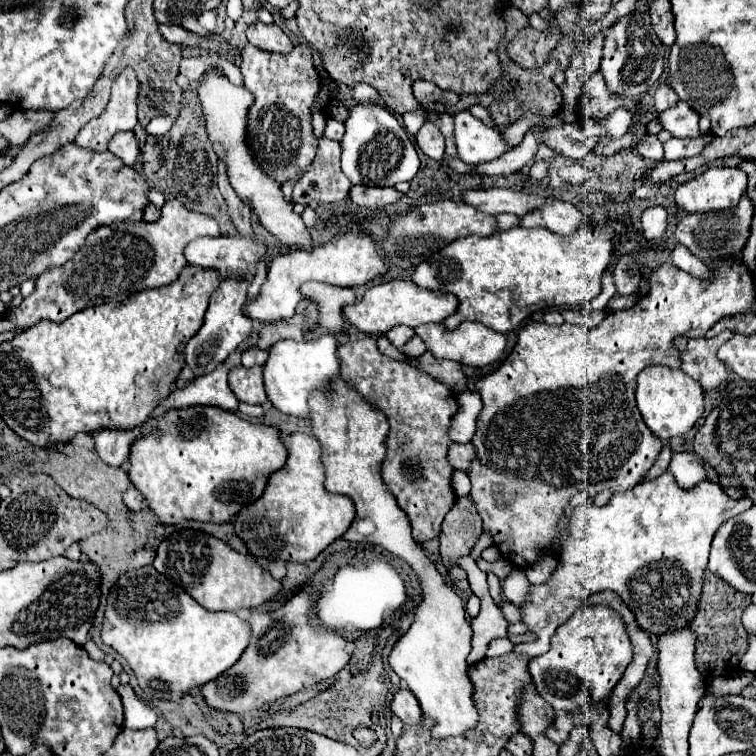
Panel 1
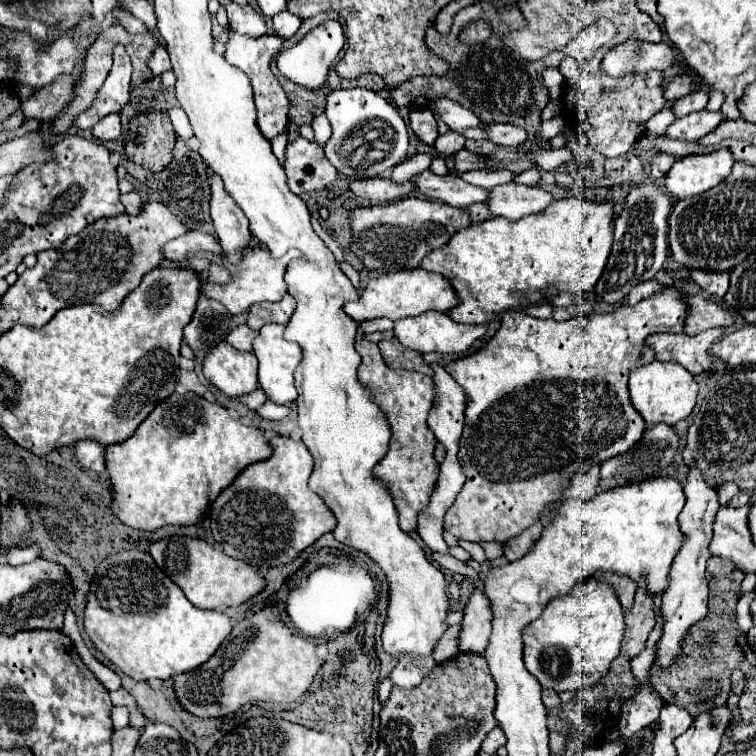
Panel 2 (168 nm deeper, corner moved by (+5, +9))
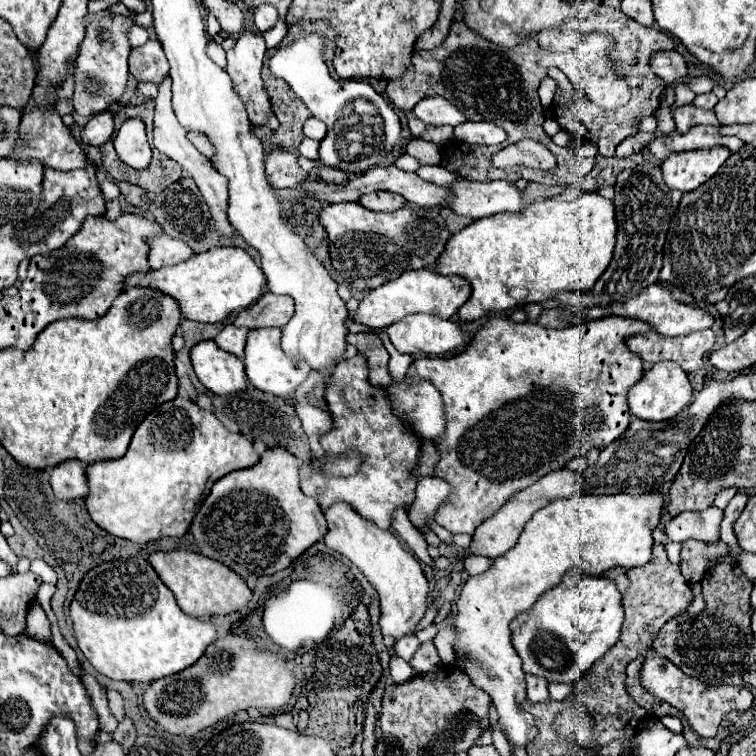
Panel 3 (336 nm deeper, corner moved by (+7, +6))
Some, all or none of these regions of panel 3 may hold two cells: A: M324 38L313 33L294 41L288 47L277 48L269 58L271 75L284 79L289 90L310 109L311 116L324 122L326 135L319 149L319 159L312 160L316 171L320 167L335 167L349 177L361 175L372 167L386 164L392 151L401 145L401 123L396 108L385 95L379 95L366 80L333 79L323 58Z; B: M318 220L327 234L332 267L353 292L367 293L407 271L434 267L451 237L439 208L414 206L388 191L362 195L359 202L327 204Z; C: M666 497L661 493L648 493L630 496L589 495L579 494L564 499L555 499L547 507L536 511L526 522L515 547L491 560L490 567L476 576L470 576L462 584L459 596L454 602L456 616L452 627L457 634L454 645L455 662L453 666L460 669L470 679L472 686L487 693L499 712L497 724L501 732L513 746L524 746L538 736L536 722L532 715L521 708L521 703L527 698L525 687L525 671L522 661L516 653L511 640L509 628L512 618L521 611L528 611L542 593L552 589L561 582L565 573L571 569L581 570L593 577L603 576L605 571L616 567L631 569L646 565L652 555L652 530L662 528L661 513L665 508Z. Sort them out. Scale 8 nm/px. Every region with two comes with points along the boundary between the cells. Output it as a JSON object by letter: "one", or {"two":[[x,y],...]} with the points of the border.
{"A":"one","B":{"two":[[359,201],[363,206],[376,211],[389,211],[407,203]]},"C":"one"}

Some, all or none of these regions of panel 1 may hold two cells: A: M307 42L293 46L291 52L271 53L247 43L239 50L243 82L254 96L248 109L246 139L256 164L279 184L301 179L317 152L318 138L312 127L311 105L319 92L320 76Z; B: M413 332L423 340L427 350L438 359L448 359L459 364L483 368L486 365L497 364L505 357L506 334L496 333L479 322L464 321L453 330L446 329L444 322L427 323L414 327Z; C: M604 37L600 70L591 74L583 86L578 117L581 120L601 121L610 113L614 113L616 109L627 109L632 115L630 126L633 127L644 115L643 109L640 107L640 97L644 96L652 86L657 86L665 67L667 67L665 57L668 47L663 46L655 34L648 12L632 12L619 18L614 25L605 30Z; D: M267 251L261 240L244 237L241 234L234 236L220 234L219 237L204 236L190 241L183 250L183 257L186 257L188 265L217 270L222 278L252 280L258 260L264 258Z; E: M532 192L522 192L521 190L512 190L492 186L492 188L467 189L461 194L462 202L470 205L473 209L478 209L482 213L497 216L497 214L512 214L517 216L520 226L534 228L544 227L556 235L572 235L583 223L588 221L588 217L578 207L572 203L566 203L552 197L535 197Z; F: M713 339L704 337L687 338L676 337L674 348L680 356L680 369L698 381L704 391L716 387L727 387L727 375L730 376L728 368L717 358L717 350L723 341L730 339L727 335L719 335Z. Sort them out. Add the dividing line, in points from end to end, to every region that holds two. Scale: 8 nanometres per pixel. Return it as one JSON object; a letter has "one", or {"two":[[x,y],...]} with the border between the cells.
{"A":"one","B":"one","C":{"two":[[600,70],[605,84],[613,92],[626,97],[639,98]]},"D":"one","E":{"two":[[547,198],[540,207],[517,217]]},"F":"one"}

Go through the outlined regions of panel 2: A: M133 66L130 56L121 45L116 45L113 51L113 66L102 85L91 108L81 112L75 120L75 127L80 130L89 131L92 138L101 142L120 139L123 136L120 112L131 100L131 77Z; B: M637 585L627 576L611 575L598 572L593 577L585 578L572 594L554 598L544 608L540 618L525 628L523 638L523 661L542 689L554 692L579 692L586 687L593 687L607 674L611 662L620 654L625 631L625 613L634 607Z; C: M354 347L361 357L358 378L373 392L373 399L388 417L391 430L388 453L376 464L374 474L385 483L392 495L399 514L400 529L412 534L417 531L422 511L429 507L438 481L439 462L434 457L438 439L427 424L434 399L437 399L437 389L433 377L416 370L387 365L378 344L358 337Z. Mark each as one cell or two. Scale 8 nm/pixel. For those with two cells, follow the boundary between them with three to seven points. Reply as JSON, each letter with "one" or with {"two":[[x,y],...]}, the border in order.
{"A":{"two":[[117,113],[109,113],[100,119],[91,128],[90,132]]},"B":{"two":[[592,578],[607,583],[613,588],[614,594],[625,612]]},"C":"one"}

